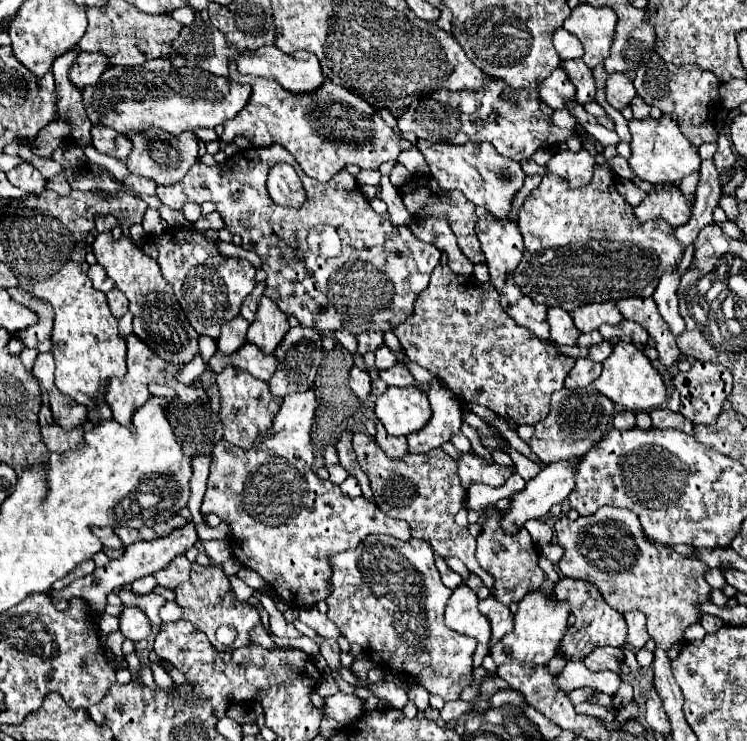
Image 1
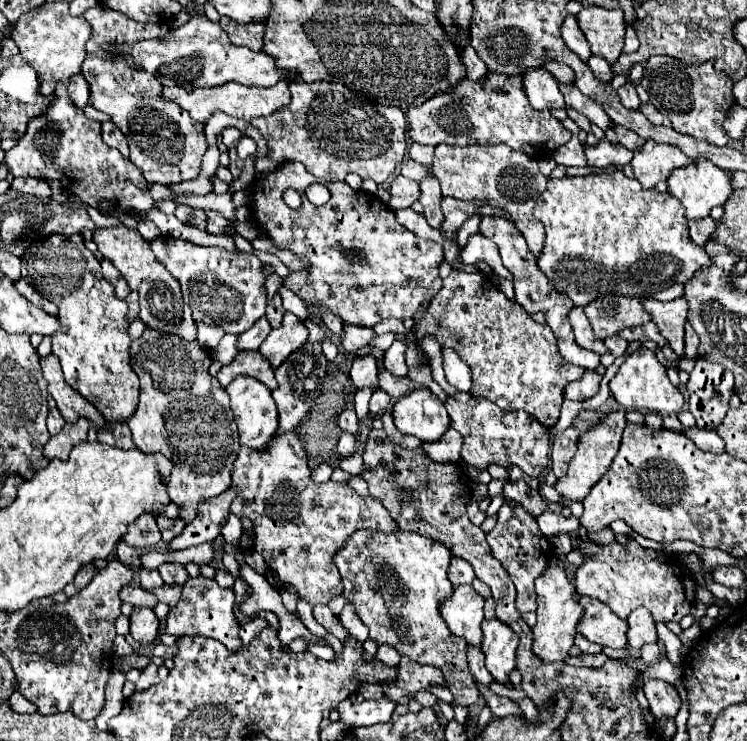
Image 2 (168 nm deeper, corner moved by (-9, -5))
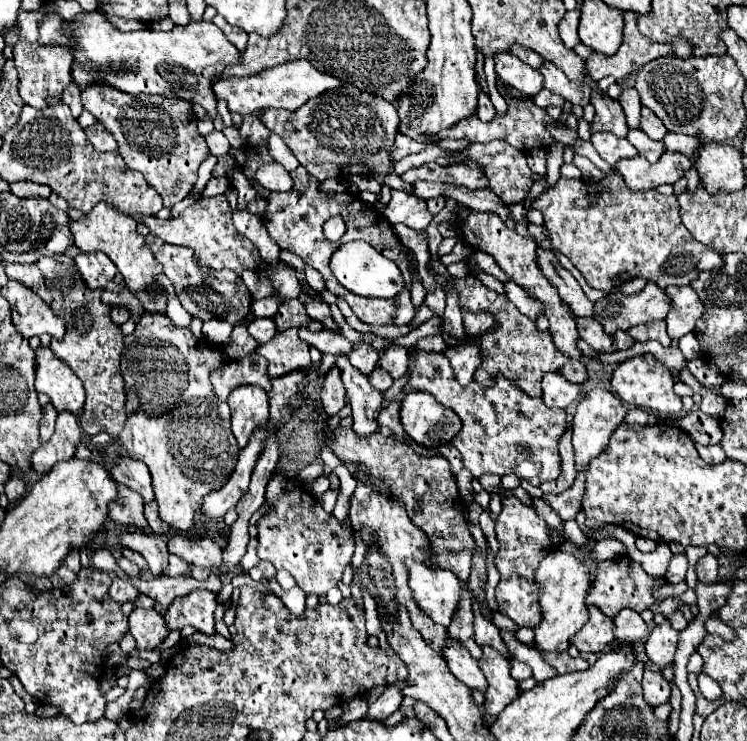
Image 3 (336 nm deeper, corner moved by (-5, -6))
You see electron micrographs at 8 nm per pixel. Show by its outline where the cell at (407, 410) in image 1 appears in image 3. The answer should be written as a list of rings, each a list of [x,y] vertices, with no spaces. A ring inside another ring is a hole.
[[[423,391],[405,395],[401,405],[401,423],[405,433],[427,449],[449,445],[461,427],[459,417],[451,409],[439,405]]]

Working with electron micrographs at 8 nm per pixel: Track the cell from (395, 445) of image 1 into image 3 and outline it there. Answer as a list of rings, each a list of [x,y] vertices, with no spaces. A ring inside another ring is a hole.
[[[395,399],[395,401],[387,403],[387,405],[381,409],[379,417],[377,417],[379,425],[389,427],[389,429],[395,433],[395,437],[403,437],[403,435],[405,435],[405,431],[403,431],[403,427],[401,427],[401,421],[399,421],[399,409],[401,409],[401,399]]]

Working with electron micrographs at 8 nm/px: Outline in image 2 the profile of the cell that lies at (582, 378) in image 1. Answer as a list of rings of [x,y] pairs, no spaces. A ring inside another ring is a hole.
[[[585,370],[585,376],[581,376],[579,380],[567,384],[565,388],[565,398],[567,400],[589,400],[599,392],[599,384],[601,384],[603,376],[593,372],[593,370]]]

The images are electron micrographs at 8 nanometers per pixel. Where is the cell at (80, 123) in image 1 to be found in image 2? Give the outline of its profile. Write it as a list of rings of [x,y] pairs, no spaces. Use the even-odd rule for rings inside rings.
[[[57,84],[55,96],[57,100],[49,104],[47,112],[39,118],[31,118],[25,136],[21,136],[17,146],[5,154],[11,174],[59,180],[63,188],[99,212],[109,212],[113,208],[121,212],[151,210],[153,198],[143,192],[145,180],[141,172],[131,164],[131,160],[119,156],[115,148],[109,148],[101,140],[101,124],[87,118],[81,108],[71,104],[67,84]]]

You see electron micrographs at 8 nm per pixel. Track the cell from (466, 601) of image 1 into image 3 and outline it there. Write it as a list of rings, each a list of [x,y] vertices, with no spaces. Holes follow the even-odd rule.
[[[405,561],[405,565],[409,573],[409,589],[413,591],[419,609],[435,623],[449,627],[461,597],[457,575],[439,567],[427,567],[417,561]]]

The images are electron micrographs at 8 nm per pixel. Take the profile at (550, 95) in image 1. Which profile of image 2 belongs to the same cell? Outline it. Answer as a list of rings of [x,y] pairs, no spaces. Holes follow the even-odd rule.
[[[545,68],[527,70],[523,74],[523,86],[525,86],[527,98],[535,110],[565,108],[563,94],[559,92],[559,82]]]

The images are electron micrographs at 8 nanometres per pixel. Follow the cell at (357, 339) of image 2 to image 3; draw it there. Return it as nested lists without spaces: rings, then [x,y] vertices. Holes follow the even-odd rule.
[[[311,299],[305,303],[305,309],[307,309],[307,315],[319,323],[323,323],[325,329],[331,329],[331,331],[339,331],[333,317],[331,317],[331,309],[327,303],[323,301],[317,301],[317,299]]]

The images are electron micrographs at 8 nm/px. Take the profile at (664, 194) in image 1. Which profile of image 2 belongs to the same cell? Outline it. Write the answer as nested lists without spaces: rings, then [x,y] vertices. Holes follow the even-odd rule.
[[[699,158],[697,164],[693,166],[685,166],[685,168],[677,168],[675,172],[671,172],[671,176],[667,178],[667,192],[671,196],[675,196],[683,208],[685,208],[685,216],[687,220],[701,220],[707,218],[711,208],[715,206],[723,206],[727,202],[727,198],[731,196],[731,174],[713,166],[711,162],[707,162],[705,158]]]

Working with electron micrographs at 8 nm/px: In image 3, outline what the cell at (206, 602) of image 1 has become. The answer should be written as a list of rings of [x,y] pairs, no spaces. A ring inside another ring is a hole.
[[[197,589],[183,597],[177,597],[165,611],[165,621],[169,629],[183,629],[187,625],[193,625],[201,633],[213,635],[215,633],[213,611],[217,607],[215,599],[217,595],[205,589]]]

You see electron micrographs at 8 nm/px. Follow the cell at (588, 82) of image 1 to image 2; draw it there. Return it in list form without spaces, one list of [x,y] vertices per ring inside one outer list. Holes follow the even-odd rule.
[[[547,62],[545,70],[549,70],[559,82],[563,84],[575,84],[575,72],[571,72],[571,68],[567,64],[559,64],[559,62]]]

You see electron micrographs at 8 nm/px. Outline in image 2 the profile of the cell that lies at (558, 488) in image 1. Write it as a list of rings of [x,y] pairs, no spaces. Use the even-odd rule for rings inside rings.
[[[619,410],[619,412],[613,412],[613,414],[605,416],[597,428],[593,428],[587,434],[581,436],[579,448],[577,448],[577,452],[575,452],[571,464],[569,464],[567,474],[555,482],[555,490],[561,494],[561,498],[565,498],[569,502],[581,502],[587,496],[587,492],[595,486],[599,476],[603,476],[603,472],[607,472],[607,468],[611,466],[611,460],[615,458],[615,454],[619,450],[621,434],[623,434],[625,424],[627,424],[625,422],[625,412]]]

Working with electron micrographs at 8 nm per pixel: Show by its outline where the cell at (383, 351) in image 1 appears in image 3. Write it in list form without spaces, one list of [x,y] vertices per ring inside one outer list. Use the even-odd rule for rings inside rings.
[[[395,345],[387,347],[385,353],[383,353],[383,357],[381,357],[381,361],[379,361],[379,365],[381,365],[393,379],[403,377],[403,375],[407,373],[407,369],[409,369],[407,349],[395,347]]]

